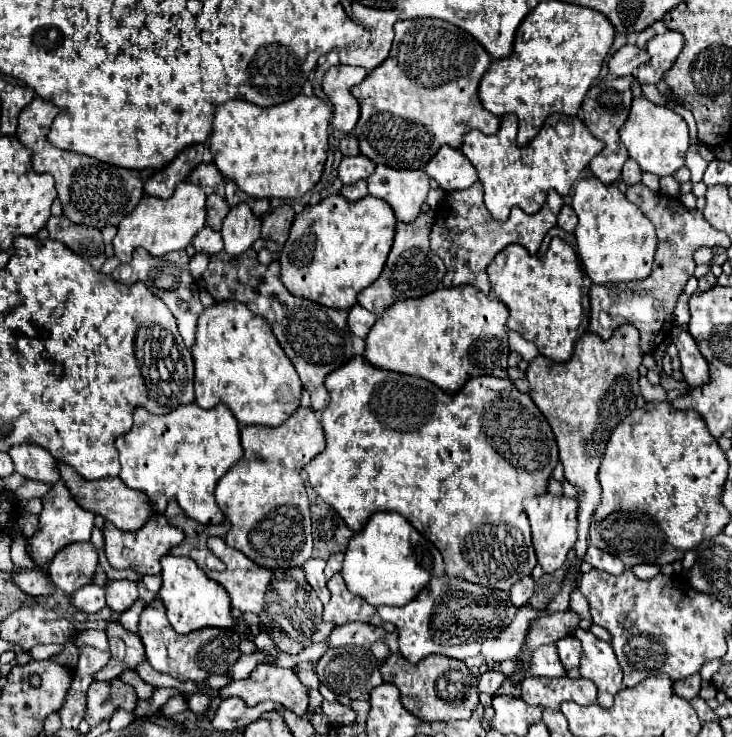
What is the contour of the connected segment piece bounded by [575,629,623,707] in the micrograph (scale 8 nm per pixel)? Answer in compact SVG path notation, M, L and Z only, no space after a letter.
M575 629L575 637L583 643L585 649L579 667L581 677L591 679L597 685L597 703L601 707L611 707L615 693L623 689L623 671L611 645L597 639L593 633L587 633L585 629Z

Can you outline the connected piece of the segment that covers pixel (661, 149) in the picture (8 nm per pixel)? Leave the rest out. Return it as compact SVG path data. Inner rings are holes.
M635 97L631 103L629 117L619 129L619 137L625 143L629 157L639 163L641 171L655 173L659 177L673 175L685 163L685 153L689 149L689 127L681 115L665 105L657 105L647 97Z

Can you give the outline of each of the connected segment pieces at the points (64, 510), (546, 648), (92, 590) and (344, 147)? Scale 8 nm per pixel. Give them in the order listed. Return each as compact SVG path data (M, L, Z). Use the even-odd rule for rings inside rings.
M57 481L51 491L41 499L43 501L43 511L39 515L39 527L33 533L33 537L27 539L27 555L33 559L33 563L43 569L45 563L49 563L55 553L71 543L79 543L79 541L89 541L91 537L91 529L93 529L93 515L83 511L73 497L67 493L63 481Z
M541 645L533 651L529 673L535 677L563 677L565 669L559 661L555 645Z
M87 585L79 591L75 591L71 595L69 603L83 613L97 613L105 607L105 589L99 585Z
M345 135L339 143L339 151L349 157L349 155L359 155L359 145L355 145L355 135Z

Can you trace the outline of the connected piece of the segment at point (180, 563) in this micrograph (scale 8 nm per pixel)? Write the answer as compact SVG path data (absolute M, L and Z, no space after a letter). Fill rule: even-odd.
M165 555L161 559L161 575L163 575L163 585L159 591L161 601L167 607L167 617L173 625L173 629L181 635L187 635L197 629L205 627L215 627L215 629L235 629L239 623L237 617L231 615L231 599L227 591L213 579L205 575L203 569L195 565L189 557L173 557Z

